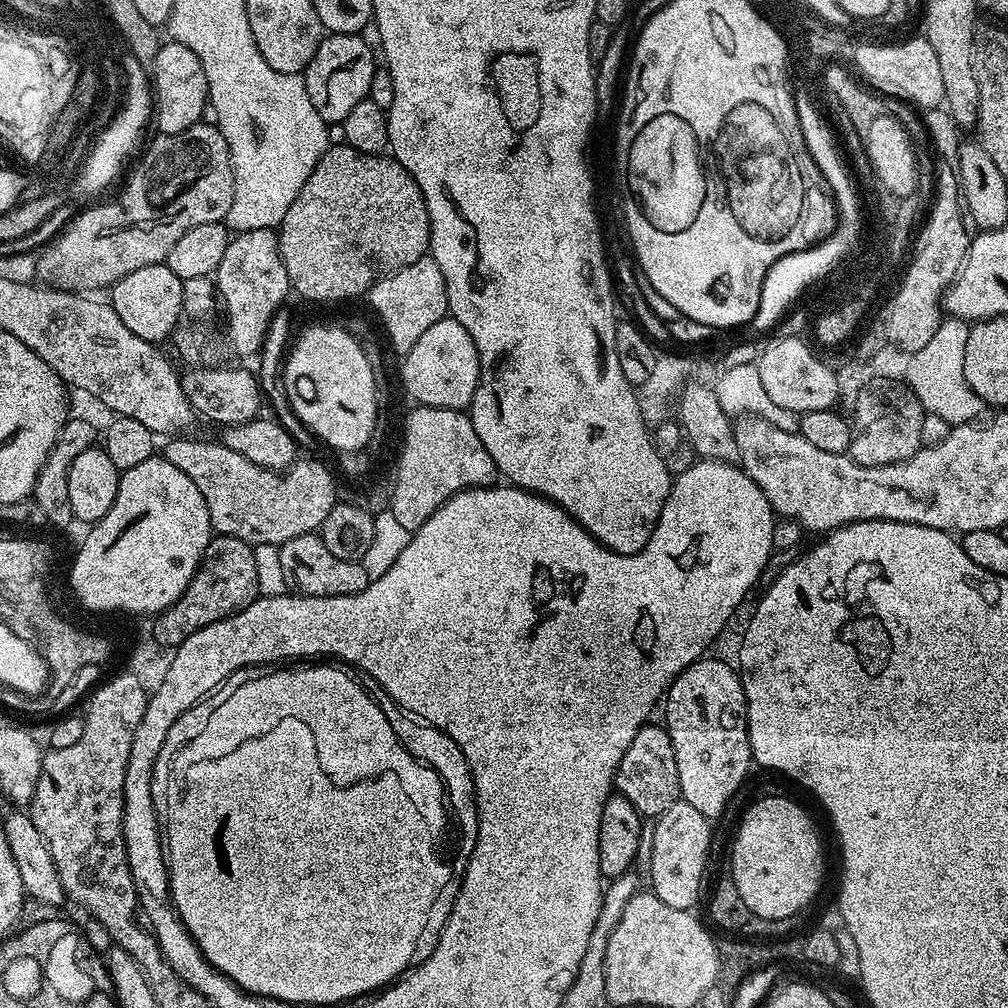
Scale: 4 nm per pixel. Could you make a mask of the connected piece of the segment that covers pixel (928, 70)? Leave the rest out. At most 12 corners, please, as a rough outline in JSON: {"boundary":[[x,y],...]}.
{"boundary":[[928,39],[860,44],[869,89],[936,110],[944,104]]}

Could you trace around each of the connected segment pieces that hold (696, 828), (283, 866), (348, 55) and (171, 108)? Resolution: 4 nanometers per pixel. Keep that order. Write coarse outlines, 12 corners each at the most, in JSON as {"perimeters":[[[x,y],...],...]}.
{"perimeters":[[[683,798],[655,817],[651,891],[687,912],[704,888],[709,817]],[[343,667],[172,760],[172,907],[256,998],[404,975],[440,775]],[[328,34],[302,73],[339,125],[369,99],[378,60],[360,34]],[[161,43],[150,66],[154,124],[178,134],[209,102],[194,50]]]}

